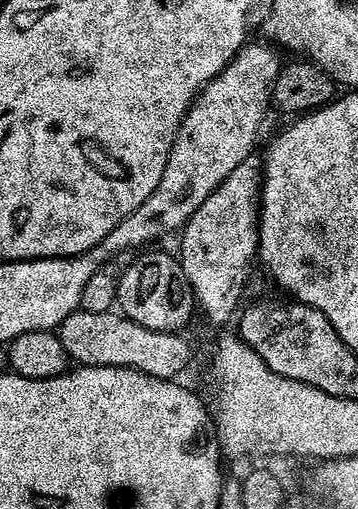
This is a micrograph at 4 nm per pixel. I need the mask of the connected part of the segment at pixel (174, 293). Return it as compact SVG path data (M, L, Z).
M150 251L140 256L135 263L128 264L122 275L117 276L117 310L133 323L147 327L150 331L181 332L182 326L196 315L194 295L190 292L182 264L173 254L170 255L162 251Z

